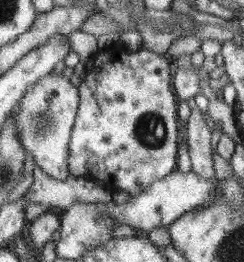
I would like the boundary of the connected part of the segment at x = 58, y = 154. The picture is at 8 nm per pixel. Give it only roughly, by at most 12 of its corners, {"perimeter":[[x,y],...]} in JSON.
{"perimeter":[[50,71],[21,97],[18,139],[52,178],[68,177],[78,89]]}

